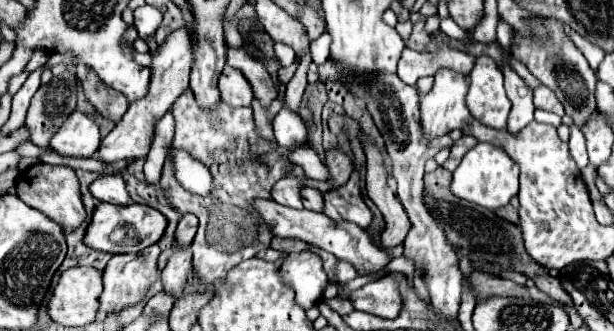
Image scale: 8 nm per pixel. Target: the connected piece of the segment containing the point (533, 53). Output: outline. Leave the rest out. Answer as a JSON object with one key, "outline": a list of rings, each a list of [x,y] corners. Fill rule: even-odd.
{"outline":[[[546,19],[546,27],[550,29],[550,37],[552,41],[548,45],[534,45],[532,39],[520,39],[518,35],[514,37],[514,51],[512,55],[516,59],[520,59],[528,71],[548,89],[552,89],[556,93],[556,97],[560,99],[560,103],[566,109],[566,115],[572,117],[576,127],[584,127],[588,123],[588,119],[592,119],[598,113],[598,105],[596,105],[596,75],[592,71],[592,67],[588,65],[586,57],[574,47],[574,43],[564,35],[562,25],[556,23],[554,19]]]}

